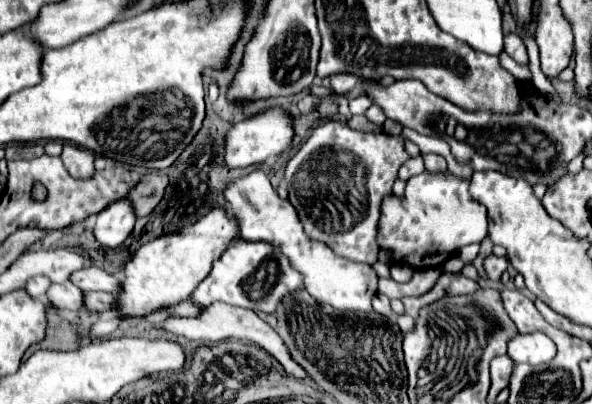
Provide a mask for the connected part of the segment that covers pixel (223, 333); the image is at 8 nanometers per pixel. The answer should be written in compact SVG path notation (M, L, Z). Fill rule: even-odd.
M216 302L212 306L208 306L200 316L196 318L166 318L162 324L160 324L162 330L166 332L172 332L172 334L178 334L178 336L184 336L184 338L190 338L190 340L200 340L200 342L220 342L220 340L228 340L228 338L234 338L234 340L248 340L248 342L254 342L258 346L262 346L266 352L270 352L282 366L288 374L296 376L296 378L306 378L308 372L290 356L284 340L252 310L244 310L244 308L236 308L236 306L230 306L230 304L224 304L224 302Z

